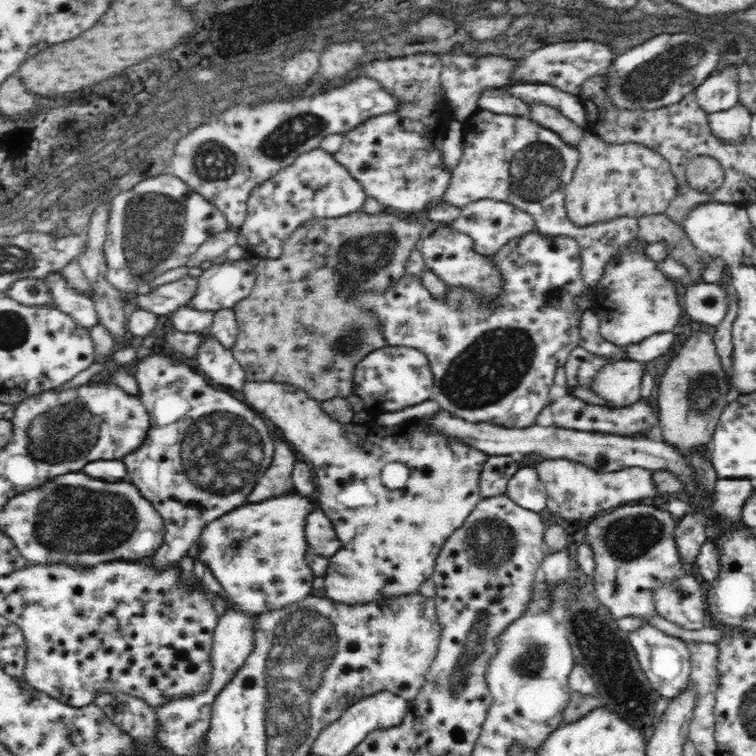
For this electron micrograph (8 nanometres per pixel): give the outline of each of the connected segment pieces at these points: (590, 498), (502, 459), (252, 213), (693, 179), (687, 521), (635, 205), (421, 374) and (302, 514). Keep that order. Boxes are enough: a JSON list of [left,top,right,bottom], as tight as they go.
[[535,458,656,521],[480,454,522,498],[238,148,366,259],[686,155,724,192],[675,514,706,564],[564,129,676,226],[354,345,434,412],[190,490,316,615]]

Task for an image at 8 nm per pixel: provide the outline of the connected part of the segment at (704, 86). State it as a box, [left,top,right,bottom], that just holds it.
[694,65,739,113]

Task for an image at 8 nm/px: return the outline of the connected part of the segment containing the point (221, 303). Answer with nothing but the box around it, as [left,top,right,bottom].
[187,257,256,312]

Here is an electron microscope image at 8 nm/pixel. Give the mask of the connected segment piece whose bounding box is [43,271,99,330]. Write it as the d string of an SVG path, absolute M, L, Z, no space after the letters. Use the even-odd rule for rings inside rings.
M56 271L43 279L54 307L65 312L77 326L90 330L99 322L99 313L96 312L93 299L73 290L72 286L62 278L61 272Z

